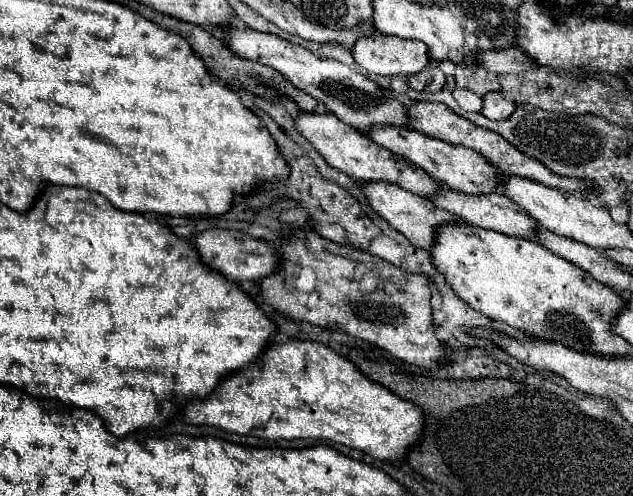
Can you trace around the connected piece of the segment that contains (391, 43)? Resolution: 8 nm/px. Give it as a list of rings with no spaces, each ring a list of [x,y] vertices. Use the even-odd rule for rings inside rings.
[[[377,31],[373,39],[357,39],[353,57],[371,75],[411,75],[419,73],[429,61],[425,43],[385,37]]]

